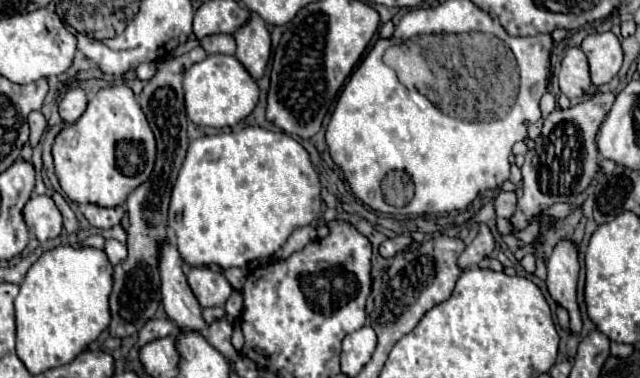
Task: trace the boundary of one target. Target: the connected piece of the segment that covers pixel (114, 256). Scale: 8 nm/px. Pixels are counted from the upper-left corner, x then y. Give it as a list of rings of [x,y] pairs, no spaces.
[[[109,238],[109,240],[107,240],[105,254],[109,256],[109,260],[111,260],[113,266],[115,266],[115,264],[121,264],[121,260],[125,260],[125,252],[127,252],[125,242],[119,242],[119,240],[115,240],[115,238]]]

